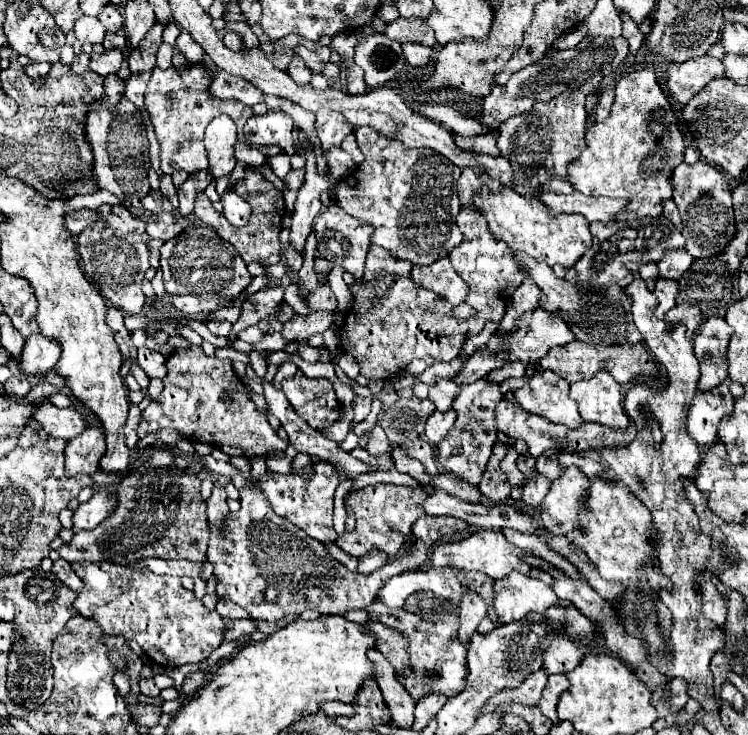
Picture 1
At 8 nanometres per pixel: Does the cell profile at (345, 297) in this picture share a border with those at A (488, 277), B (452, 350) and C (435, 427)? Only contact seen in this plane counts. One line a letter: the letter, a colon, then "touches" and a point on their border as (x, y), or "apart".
A: apart
B: touches (352, 300)
C: apart

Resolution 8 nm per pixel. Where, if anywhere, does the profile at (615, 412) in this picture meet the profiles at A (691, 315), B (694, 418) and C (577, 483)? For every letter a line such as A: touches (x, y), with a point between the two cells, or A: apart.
A: apart
B: apart
C: apart

